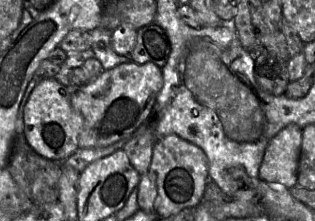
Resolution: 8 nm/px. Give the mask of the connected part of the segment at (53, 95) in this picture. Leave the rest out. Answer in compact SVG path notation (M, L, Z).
M45 78L33 89L24 107L24 134L36 153L52 161L64 162L79 149L83 120L70 102L68 88L57 78Z

